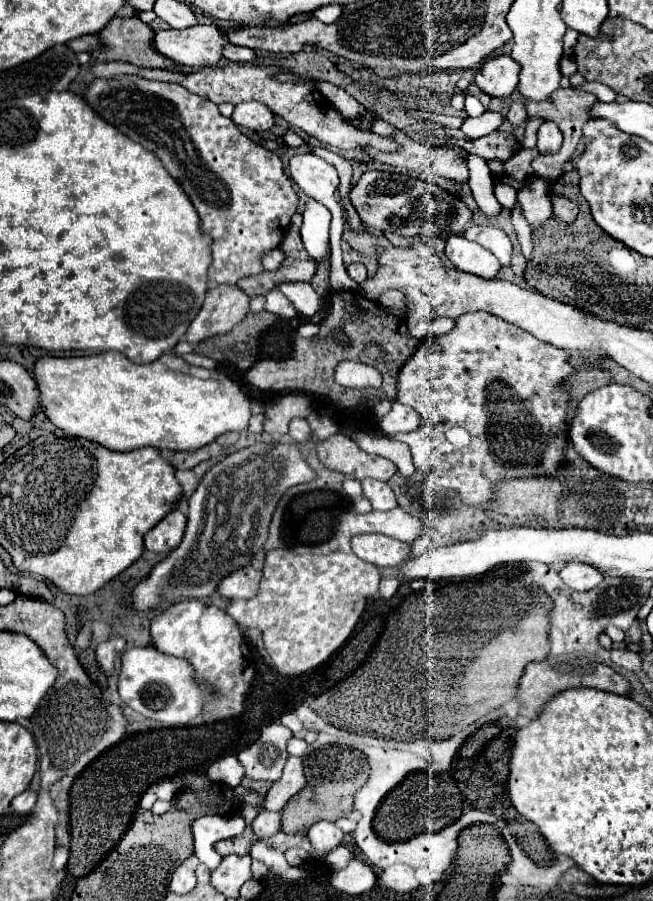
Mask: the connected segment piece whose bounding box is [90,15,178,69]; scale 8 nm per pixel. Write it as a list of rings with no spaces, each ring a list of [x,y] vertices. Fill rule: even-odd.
[[[136,15],[132,17],[112,17],[112,21],[96,33],[100,41],[100,49],[90,51],[94,61],[126,61],[136,67],[148,67],[148,69],[170,69],[176,67],[178,63],[170,61],[168,57],[160,55],[154,47],[154,29],[150,29],[148,23],[140,21]]]

